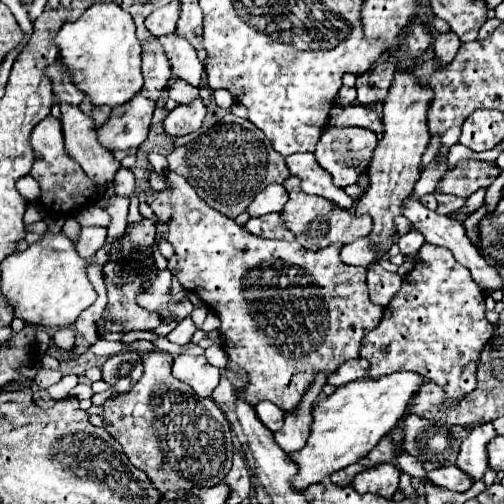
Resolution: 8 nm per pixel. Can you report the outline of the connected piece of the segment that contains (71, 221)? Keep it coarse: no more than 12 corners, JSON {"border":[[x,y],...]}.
{"border":[[67,218],[61,234],[65,234],[73,244],[79,238],[79,222]]}

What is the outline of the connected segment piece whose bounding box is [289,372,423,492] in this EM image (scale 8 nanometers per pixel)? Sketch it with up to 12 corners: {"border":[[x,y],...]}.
{"border":[[397,372],[313,408],[293,490],[365,458],[419,392]]}

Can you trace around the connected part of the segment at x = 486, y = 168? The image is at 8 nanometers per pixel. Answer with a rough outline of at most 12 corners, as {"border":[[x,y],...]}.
{"border":[[461,160],[435,192],[469,198],[501,174],[495,162]]}

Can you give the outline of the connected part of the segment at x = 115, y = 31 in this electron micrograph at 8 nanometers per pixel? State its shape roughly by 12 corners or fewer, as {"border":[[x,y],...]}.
{"border":[[93,4],[53,44],[93,106],[143,88],[135,22]]}

